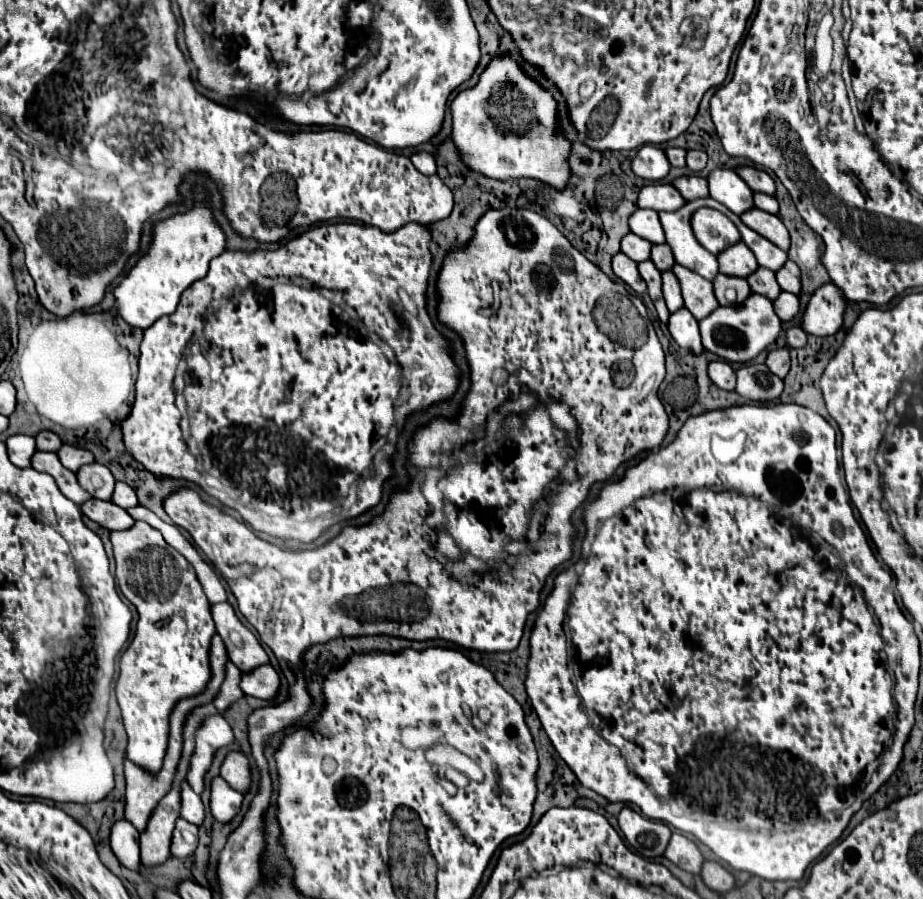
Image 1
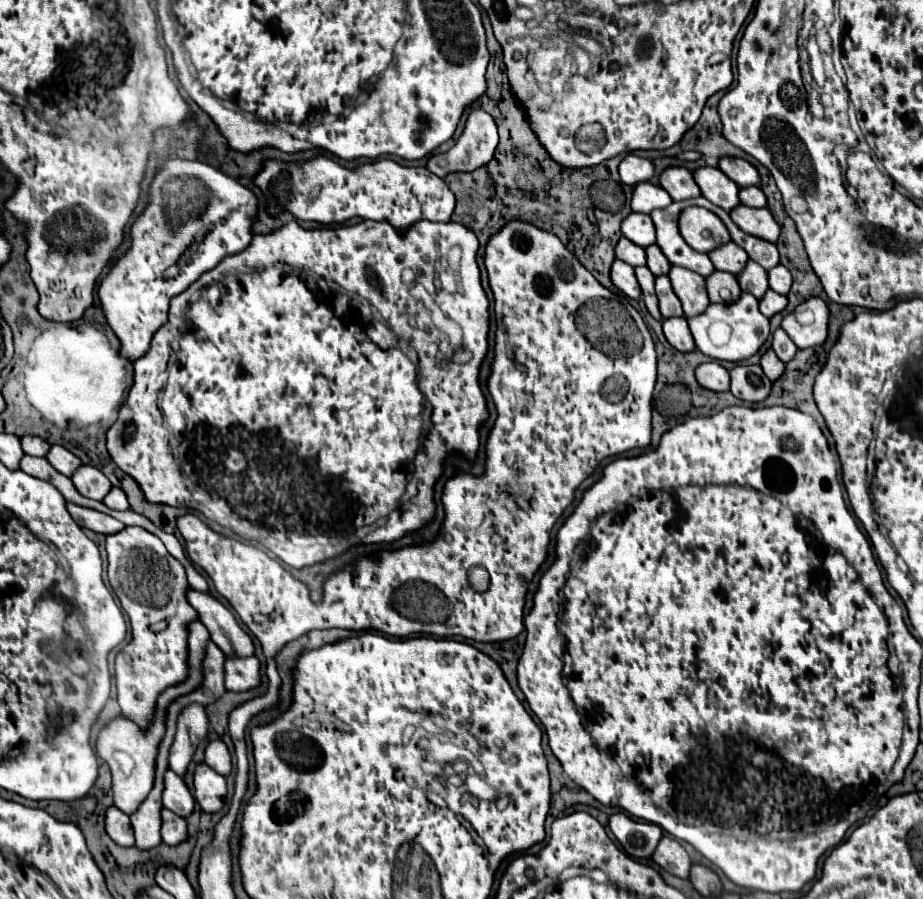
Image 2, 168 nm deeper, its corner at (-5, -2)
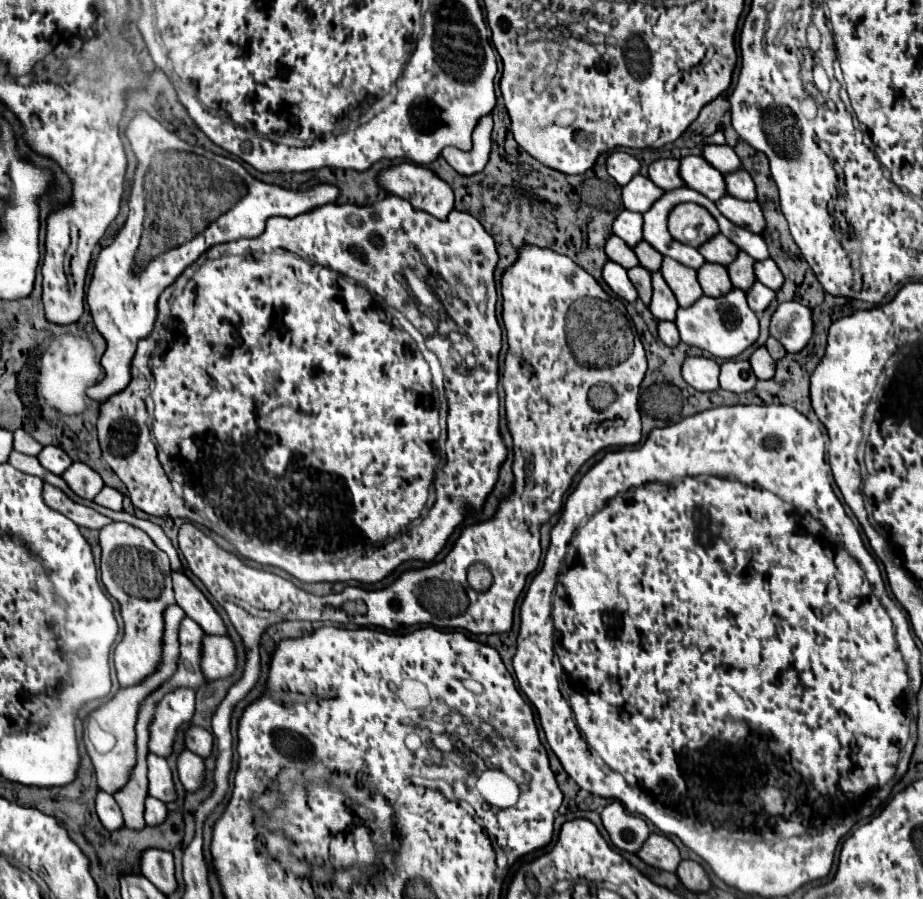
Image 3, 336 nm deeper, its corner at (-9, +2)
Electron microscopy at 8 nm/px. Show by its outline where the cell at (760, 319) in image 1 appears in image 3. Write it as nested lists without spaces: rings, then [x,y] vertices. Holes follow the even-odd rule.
[[[730,290],[724,296],[710,298],[702,296],[688,308],[678,308],[674,324],[678,326],[680,340],[688,346],[698,346],[716,358],[736,358],[758,338],[758,318],[744,302],[742,290]]]

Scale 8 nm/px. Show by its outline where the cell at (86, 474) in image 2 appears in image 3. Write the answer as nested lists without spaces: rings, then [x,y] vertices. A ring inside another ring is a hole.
[[[74,462],[70,464],[70,468],[62,474],[62,478],[66,480],[66,484],[70,486],[70,490],[86,500],[92,500],[104,486],[102,478],[86,464],[82,462]]]

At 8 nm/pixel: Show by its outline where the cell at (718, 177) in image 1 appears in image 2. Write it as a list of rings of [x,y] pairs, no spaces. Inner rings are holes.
[[[698,168],[694,172],[694,180],[700,186],[702,194],[716,206],[724,208],[726,212],[734,210],[736,206],[740,206],[740,186],[736,182],[732,182],[724,172],[720,172],[720,168]]]

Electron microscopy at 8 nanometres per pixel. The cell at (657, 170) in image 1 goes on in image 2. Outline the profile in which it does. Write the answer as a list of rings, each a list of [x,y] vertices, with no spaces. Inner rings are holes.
[[[628,154],[620,166],[618,166],[618,172],[620,172],[620,180],[624,184],[638,184],[638,182],[648,182],[652,176],[654,176],[654,162],[648,160],[648,158],[640,158],[640,156],[634,156],[634,154]]]

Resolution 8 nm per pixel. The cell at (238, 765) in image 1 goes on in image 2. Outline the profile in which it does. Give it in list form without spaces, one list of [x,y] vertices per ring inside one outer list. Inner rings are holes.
[[[214,740],[208,744],[204,760],[210,768],[214,768],[222,776],[228,776],[232,772],[232,756],[222,740]]]

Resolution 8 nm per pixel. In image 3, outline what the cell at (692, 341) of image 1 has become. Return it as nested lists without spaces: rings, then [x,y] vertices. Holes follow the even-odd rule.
[[[658,322],[658,336],[666,346],[678,346],[680,336],[676,332],[676,326],[672,322]]]

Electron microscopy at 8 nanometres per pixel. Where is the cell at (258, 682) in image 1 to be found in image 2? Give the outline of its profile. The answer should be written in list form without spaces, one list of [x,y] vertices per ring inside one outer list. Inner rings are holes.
[[[256,656],[248,658],[226,658],[226,688],[232,692],[246,692],[258,688],[262,684],[260,678],[260,662]]]

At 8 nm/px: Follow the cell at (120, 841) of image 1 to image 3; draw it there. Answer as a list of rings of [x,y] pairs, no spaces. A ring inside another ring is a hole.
[[[98,790],[98,794],[96,794],[96,814],[98,814],[100,822],[104,824],[104,828],[108,828],[108,830],[116,830],[116,828],[124,826],[120,808],[112,800],[112,794],[106,794],[102,790]]]

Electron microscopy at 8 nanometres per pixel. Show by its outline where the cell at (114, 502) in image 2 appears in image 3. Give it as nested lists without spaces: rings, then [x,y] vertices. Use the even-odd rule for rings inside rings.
[[[104,486],[100,490],[100,494],[94,498],[94,502],[100,506],[106,506],[110,510],[122,510],[122,494],[110,486]]]

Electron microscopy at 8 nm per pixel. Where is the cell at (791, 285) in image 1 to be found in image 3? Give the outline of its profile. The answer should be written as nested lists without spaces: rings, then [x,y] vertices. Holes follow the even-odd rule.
[[[772,258],[754,262],[754,276],[758,282],[762,282],[774,292],[780,290],[780,284],[784,284],[784,276],[780,276],[780,270],[776,268],[776,262]]]

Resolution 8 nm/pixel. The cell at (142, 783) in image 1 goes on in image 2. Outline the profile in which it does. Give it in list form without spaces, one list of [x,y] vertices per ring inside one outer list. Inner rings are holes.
[[[116,718],[112,720],[100,734],[96,742],[96,754],[108,762],[112,770],[112,790],[114,790],[114,806],[132,816],[140,804],[148,798],[150,790],[154,788],[154,774],[156,774],[156,758],[158,758],[158,746],[164,738],[164,732],[152,728],[148,732],[140,732],[136,724],[128,718]]]

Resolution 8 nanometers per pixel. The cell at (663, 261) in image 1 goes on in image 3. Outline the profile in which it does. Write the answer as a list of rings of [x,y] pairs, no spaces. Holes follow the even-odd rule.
[[[644,240],[640,242],[640,244],[636,244],[634,248],[634,254],[636,254],[636,258],[638,258],[638,262],[640,262],[640,266],[644,266],[646,270],[650,270],[650,272],[656,272],[656,270],[660,270],[660,264],[662,264],[662,256],[650,246],[650,244],[646,244]]]

